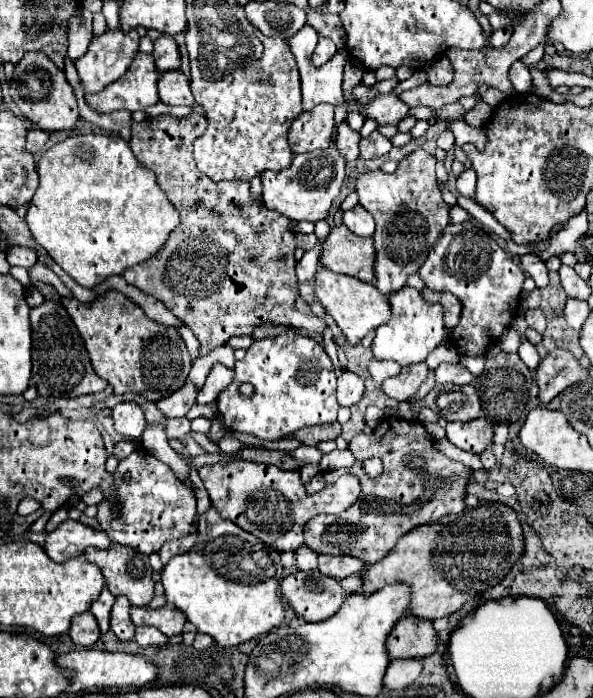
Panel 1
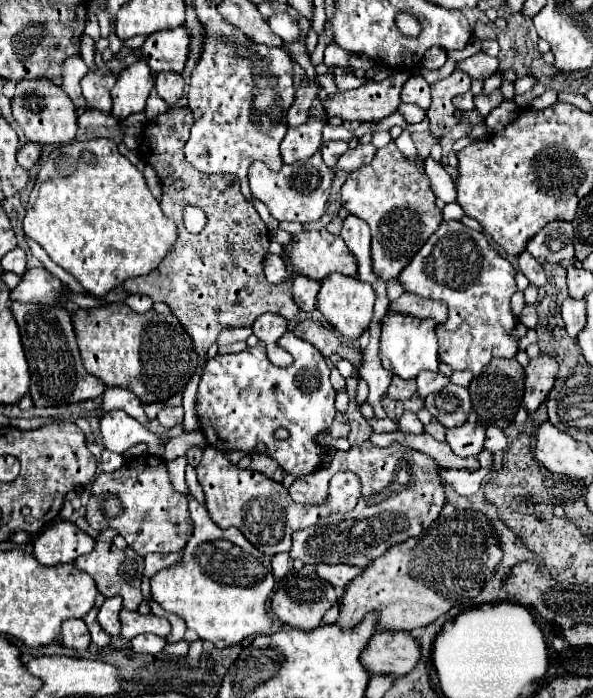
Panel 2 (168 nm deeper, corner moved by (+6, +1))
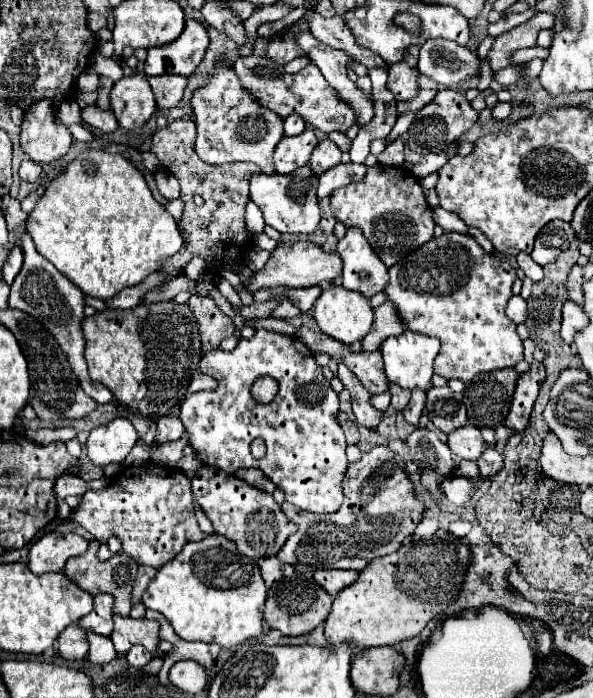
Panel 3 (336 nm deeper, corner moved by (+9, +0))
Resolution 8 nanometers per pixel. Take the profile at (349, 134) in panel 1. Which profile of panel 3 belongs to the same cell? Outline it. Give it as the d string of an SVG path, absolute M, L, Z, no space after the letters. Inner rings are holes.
M326 138L313 150L309 166L315 174L323 174L325 170L329 170L331 166L337 166L339 162L341 162L341 150L333 141Z

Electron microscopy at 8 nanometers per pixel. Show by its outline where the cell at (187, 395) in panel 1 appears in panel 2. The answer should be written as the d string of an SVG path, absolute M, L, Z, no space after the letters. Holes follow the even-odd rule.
M164 407L158 413L158 421L166 429L172 429L174 425L180 425L182 423L182 417L184 417L184 409L182 407Z

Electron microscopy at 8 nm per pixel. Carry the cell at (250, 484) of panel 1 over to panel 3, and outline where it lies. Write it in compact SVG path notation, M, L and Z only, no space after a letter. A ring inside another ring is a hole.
M203 464L195 472L191 486L195 502L203 508L215 532L233 540L247 558L259 560L265 556L275 556L283 548L287 538L297 532L297 524L283 514L281 506L273 500L271 494L259 488L251 488L247 482L219 470L217 466Z

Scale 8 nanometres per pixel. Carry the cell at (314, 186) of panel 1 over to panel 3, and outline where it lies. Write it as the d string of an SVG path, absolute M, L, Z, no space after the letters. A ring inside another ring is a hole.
M303 166L291 174L253 174L251 176L251 194L249 198L261 208L265 224L279 230L279 232L293 232L293 234L311 234L319 226L321 210L319 198L315 194L317 174Z

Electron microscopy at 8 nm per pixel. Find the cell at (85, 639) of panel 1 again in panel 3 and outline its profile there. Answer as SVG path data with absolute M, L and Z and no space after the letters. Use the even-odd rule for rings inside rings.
M71 624L67 626L59 638L57 638L57 652L65 658L65 660L79 660L85 658L89 650L87 644L87 634L79 624Z

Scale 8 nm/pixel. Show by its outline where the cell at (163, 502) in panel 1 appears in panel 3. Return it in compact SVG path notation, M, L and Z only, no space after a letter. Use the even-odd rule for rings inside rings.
M151 460L123 468L105 488L87 490L73 514L73 522L91 532L99 542L117 536L125 554L137 564L151 564L155 568L171 562L183 544L203 538L193 514L191 480L179 468L161 466Z

